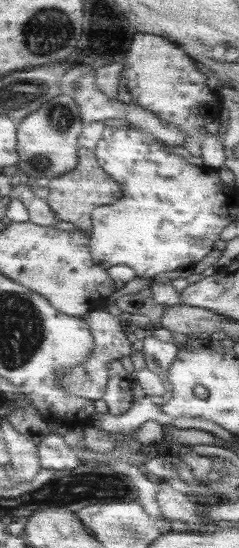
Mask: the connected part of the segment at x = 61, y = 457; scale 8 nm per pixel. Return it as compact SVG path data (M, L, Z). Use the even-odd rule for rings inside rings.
M52 432L42 444L40 444L40 462L44 470L76 470L82 466L80 456L66 444L66 440Z

